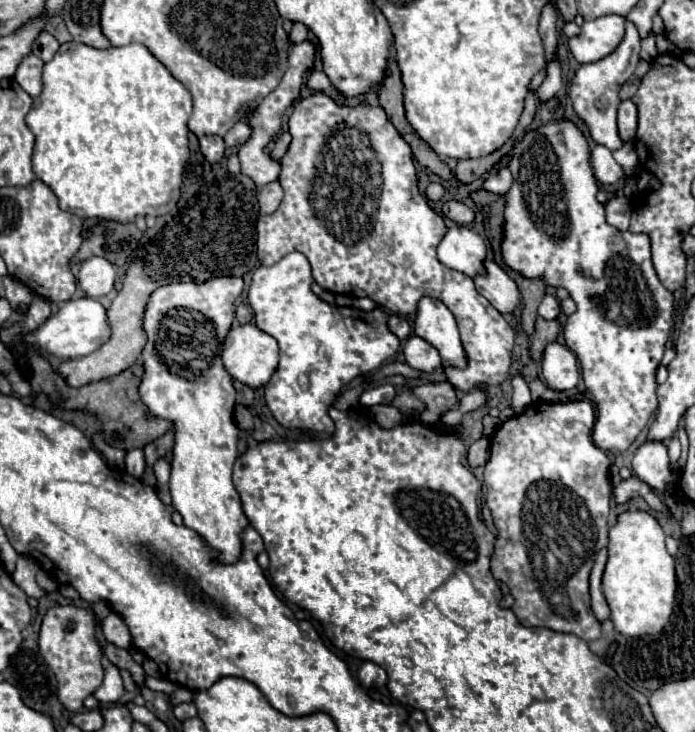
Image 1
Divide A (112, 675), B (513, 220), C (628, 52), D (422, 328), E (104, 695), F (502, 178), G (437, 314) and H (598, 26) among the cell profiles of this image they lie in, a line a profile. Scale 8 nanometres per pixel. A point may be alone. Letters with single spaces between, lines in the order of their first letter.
A E
B
C
D G
F
H

